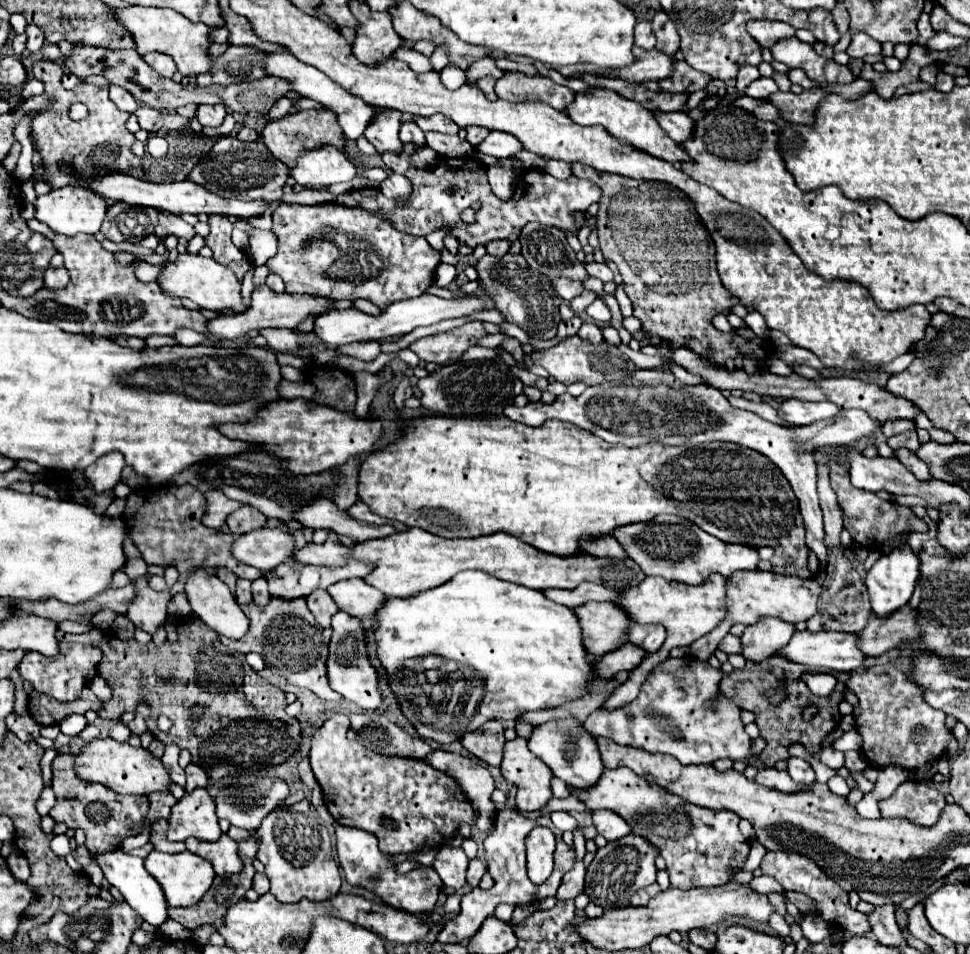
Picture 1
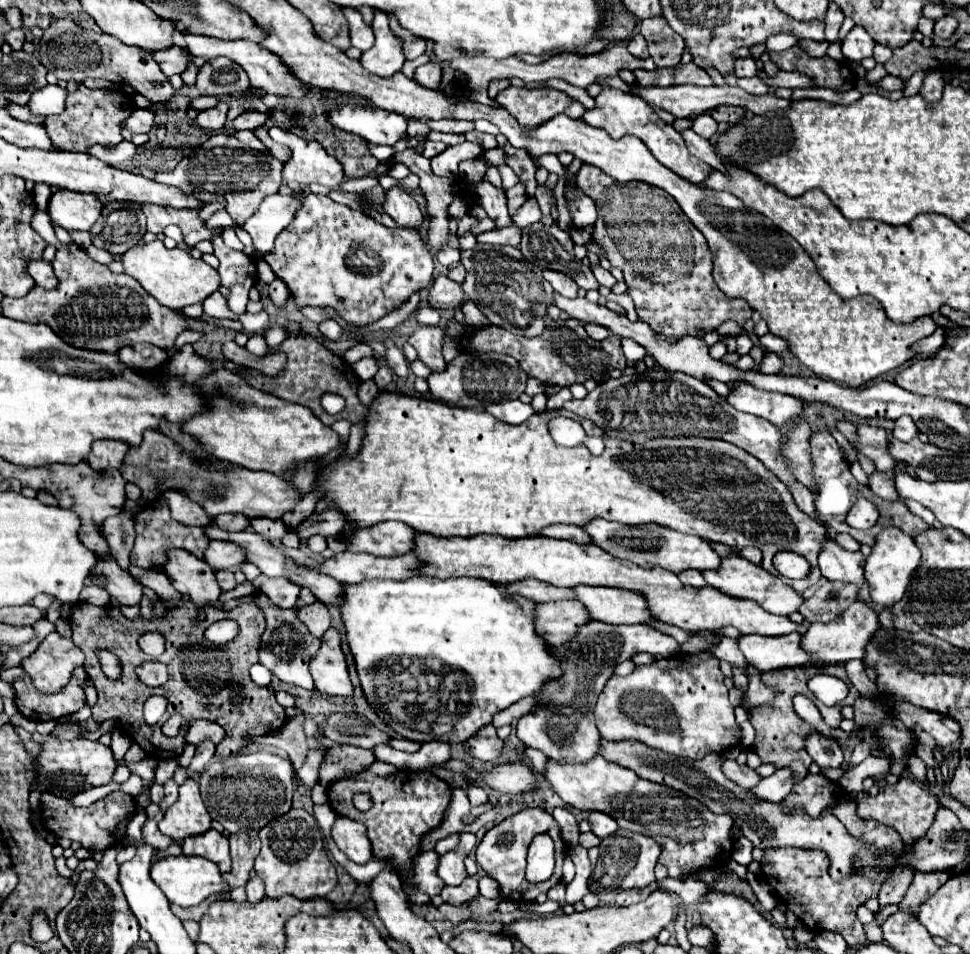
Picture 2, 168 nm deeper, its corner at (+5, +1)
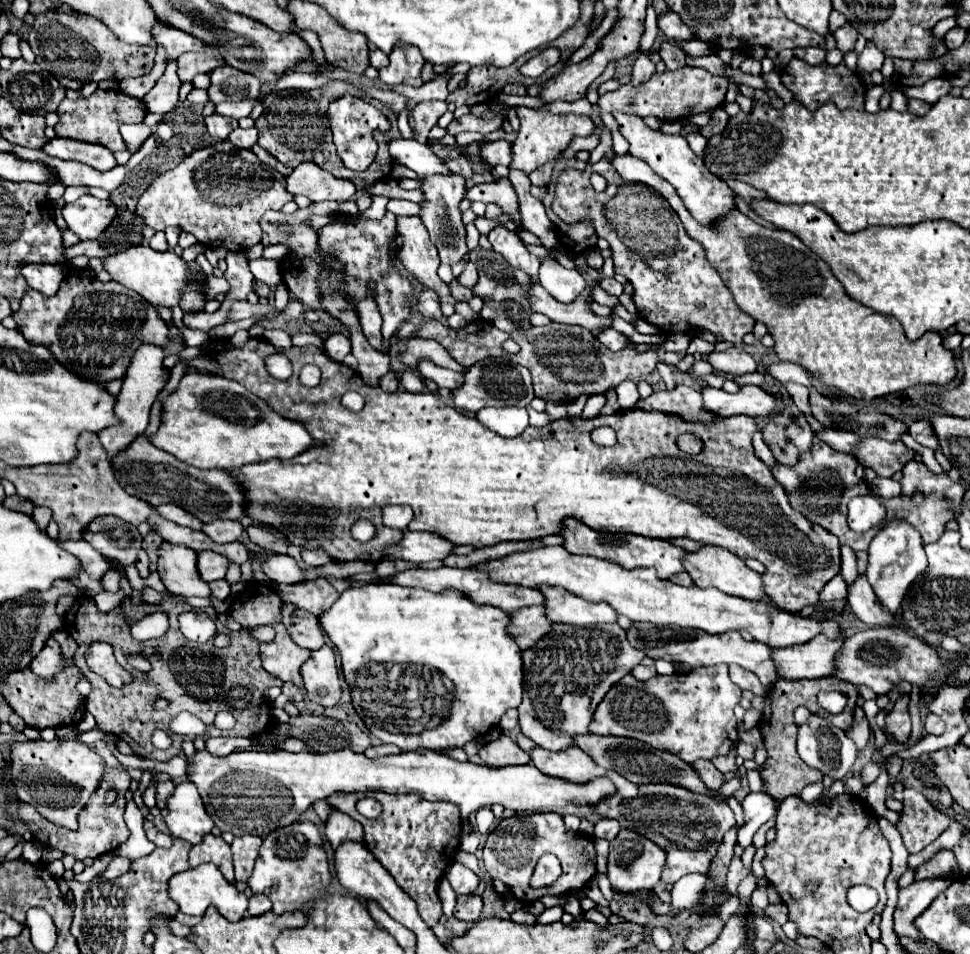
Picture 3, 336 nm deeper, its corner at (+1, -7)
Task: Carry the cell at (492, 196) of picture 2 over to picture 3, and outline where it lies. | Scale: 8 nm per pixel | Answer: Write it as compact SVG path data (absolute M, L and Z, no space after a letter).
M496 225L488 233L488 241L490 241L492 249L508 261L508 265L522 269L528 277L532 277L532 281L538 281L540 259L526 251L526 247L522 245L522 239L514 231L508 231L502 225Z

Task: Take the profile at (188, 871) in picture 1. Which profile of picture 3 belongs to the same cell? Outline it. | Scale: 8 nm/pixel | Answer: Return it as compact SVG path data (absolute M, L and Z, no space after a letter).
M204 863L196 869L188 869L188 871L182 871L178 875L174 875L170 879L170 897L178 903L180 911L186 913L186 915L204 915L204 911L208 909L208 905L214 905L220 915L224 915L228 921L240 921L244 915L246 915L246 907L248 907L248 899L244 893L240 893L232 883L228 883L220 869L216 869L216 865L212 863Z

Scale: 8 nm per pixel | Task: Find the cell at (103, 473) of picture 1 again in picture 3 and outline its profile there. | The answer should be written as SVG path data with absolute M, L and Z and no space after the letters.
M140 345L136 349L136 357L132 357L132 365L128 365L128 373L122 379L122 391L116 397L116 417L120 417L120 425L102 429L98 433L100 443L104 445L108 457L114 457L122 449L126 449L140 433L146 431L150 421L150 409L158 397L158 393L166 387L170 379L170 371L164 369L164 349L156 345Z

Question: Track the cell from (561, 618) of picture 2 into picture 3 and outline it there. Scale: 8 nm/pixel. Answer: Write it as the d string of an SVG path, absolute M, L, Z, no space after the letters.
M542 605L516 609L516 613L510 613L508 617L508 635L520 643L520 649L530 649L542 635L550 631L550 621L544 617Z

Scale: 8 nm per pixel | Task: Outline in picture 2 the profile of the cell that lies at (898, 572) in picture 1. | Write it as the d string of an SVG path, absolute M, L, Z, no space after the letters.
M896 527L882 529L876 535L876 545L872 547L872 553L868 555L866 565L864 565L864 577L868 581L872 601L882 607L892 607L894 603L898 603L904 597L910 577L912 577L914 569L918 567L918 563L920 563L920 549L916 547L916 543L910 535L902 533Z

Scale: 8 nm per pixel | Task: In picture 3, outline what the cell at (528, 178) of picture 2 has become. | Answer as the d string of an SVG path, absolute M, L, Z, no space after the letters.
M516 107L520 119L520 131L512 147L512 165L510 169L522 169L532 173L548 161L556 161L560 153L572 143L574 137L586 137L594 133L594 123L588 115L552 115L548 111L536 111L528 107Z

